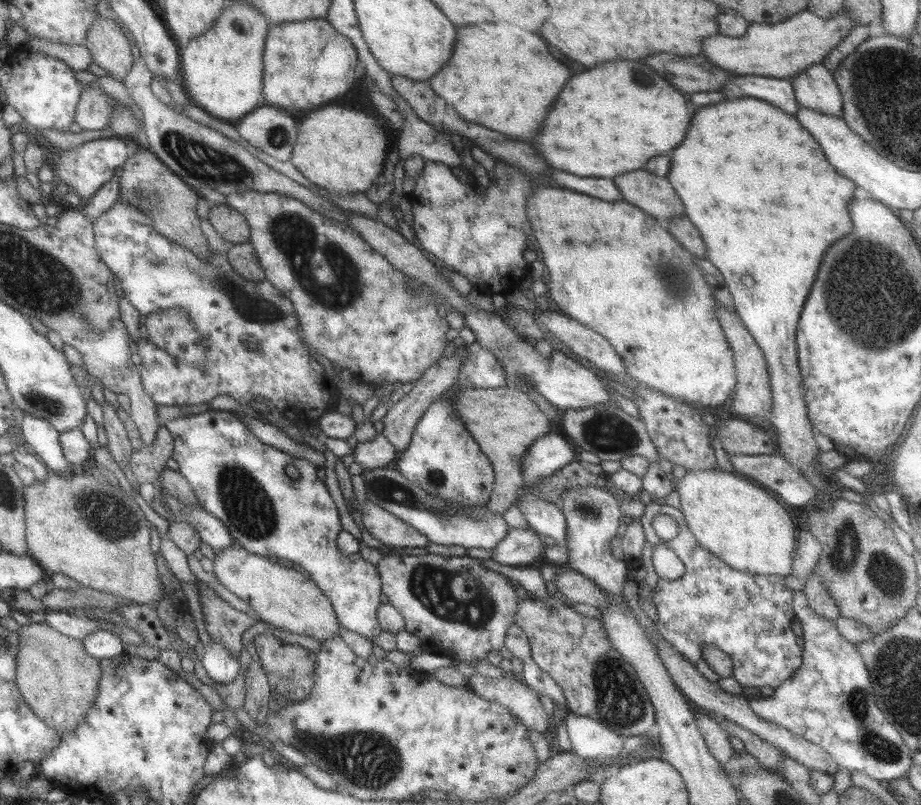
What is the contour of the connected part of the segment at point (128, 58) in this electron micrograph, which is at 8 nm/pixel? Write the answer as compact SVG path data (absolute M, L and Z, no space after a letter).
M100 15L91 24L86 45L94 63L108 71L107 76L124 80L134 60L132 48L124 31L113 20Z

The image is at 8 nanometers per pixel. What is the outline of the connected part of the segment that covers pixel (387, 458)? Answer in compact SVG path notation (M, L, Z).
M378 434L368 442L358 442L354 448L354 459L364 470L388 467L396 458L397 449L386 437Z

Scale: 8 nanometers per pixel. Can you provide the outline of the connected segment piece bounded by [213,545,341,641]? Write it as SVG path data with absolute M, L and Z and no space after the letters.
M239 545L216 552L213 565L217 580L248 603L262 621L320 641L339 632L341 624L330 599L314 581L295 569L281 566L276 559L248 552Z

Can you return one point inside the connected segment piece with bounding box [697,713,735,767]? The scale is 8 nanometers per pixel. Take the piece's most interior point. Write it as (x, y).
(717, 739)

